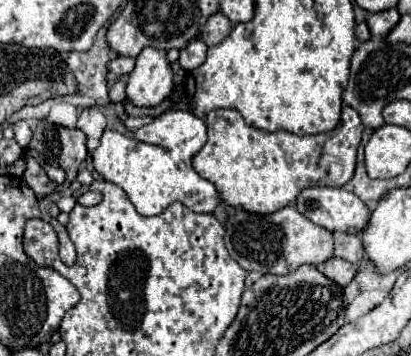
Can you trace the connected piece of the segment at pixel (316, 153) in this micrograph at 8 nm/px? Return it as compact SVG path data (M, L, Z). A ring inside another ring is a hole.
M343 105L341 123L333 133L329 133L329 137L327 133L295 135L289 131L261 131L247 125L233 109L209 111L205 123L209 139L193 157L193 169L217 187L223 203L233 209L243 207L245 211L257 215L269 215L295 203L299 193L309 185L343 187L343 183L353 177L357 147L363 133L359 113L349 105ZM333 163L341 167L341 177L335 183L329 183L325 179L325 167Z

